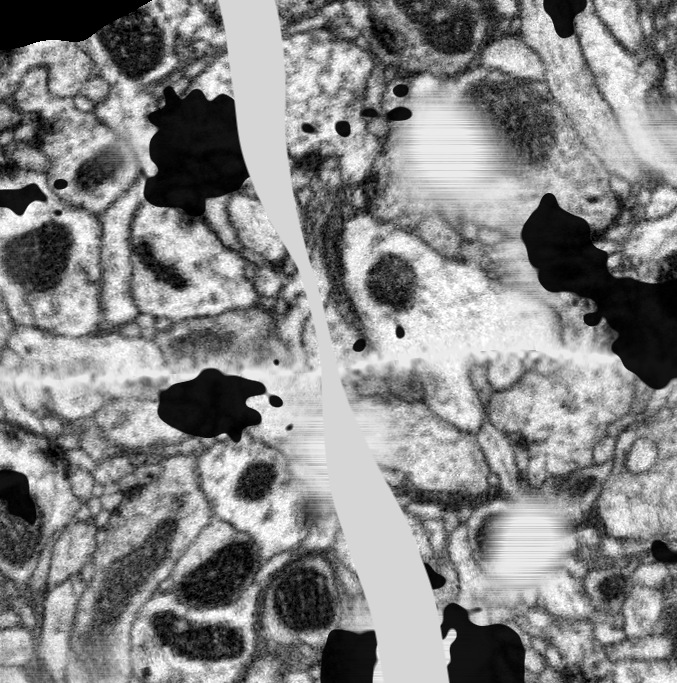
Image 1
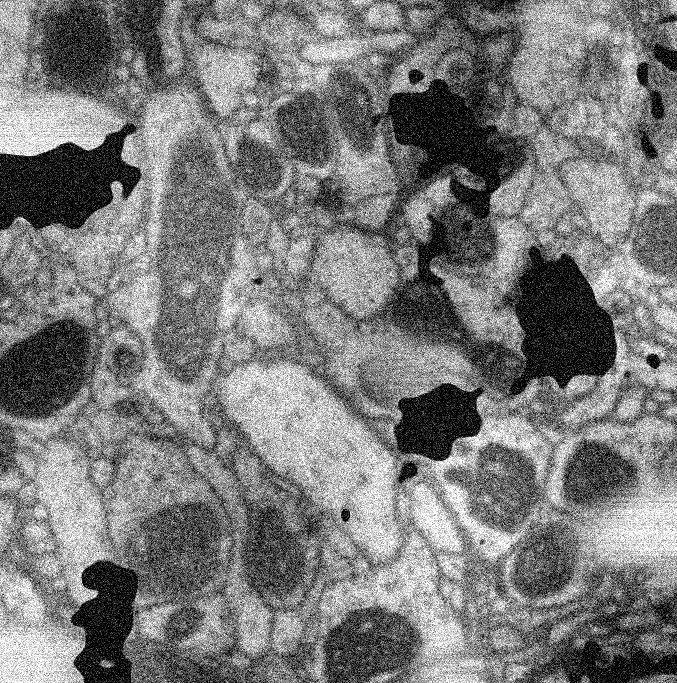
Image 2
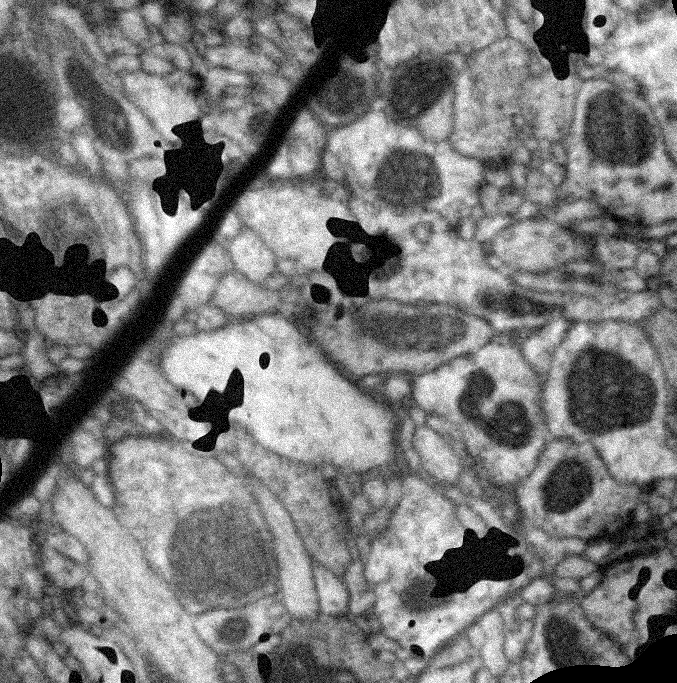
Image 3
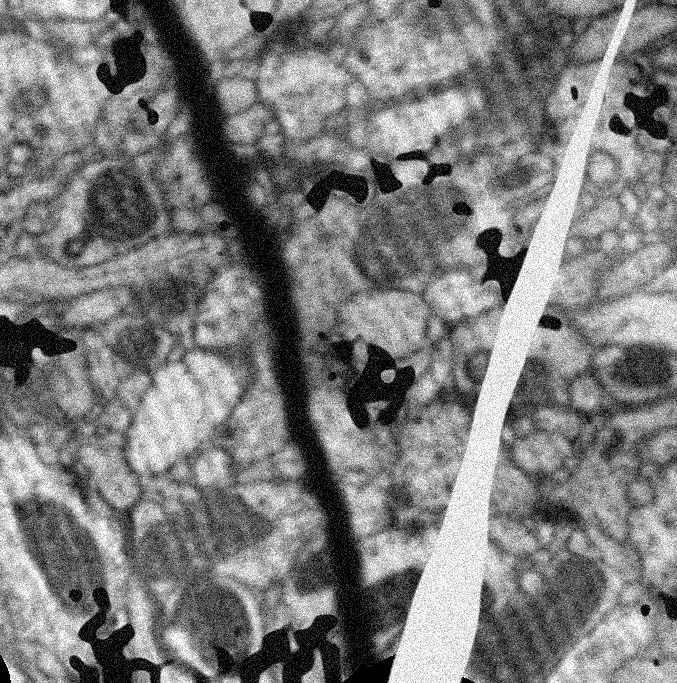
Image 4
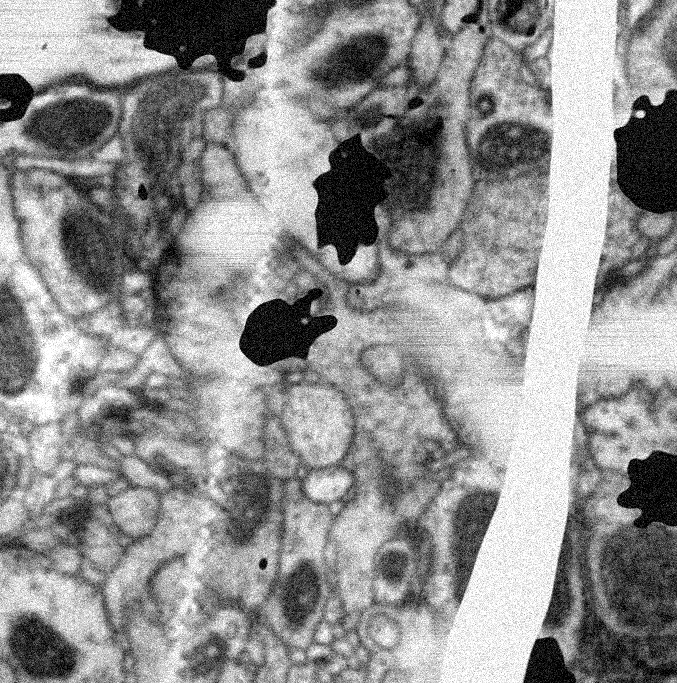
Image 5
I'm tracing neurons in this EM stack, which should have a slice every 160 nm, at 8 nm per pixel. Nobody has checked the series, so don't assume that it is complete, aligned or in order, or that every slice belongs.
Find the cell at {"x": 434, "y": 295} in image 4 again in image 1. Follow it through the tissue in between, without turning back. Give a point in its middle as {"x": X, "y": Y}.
{"x": 429, "y": 314}

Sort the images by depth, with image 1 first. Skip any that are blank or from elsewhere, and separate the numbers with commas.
1, 3, 2, 5, 4

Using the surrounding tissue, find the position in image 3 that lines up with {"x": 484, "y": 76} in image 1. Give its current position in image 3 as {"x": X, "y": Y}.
{"x": 261, "y": 611}

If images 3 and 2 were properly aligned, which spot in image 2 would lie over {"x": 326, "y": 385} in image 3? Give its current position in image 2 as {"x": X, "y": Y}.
{"x": 328, "y": 420}

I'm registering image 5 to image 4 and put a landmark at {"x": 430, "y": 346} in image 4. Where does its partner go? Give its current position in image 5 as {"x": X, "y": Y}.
{"x": 279, "y": 446}

